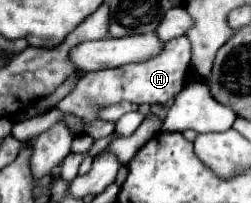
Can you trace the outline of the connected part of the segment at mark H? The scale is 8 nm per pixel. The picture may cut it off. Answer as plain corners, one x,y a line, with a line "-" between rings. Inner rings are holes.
176,37
166,43
164,51
144,63
128,63
112,69
102,69
102,71
90,71
86,77
82,77
76,87
56,105
64,115
74,115
76,119
82,121
82,125
70,125
62,121
72,135
80,135
82,129
98,119
98,111
116,105
120,101
130,101
130,103
160,103
164,105
166,101
174,99
180,89
184,89
186,83
186,73
188,73
188,61
190,61
190,41
188,37

